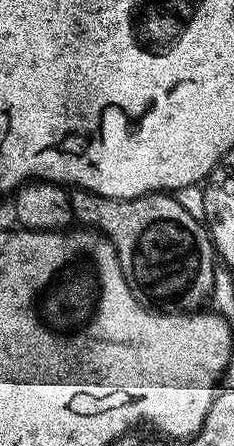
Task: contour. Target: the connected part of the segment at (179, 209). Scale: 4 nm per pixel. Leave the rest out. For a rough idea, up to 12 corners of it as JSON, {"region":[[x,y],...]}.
{"region":[[77,188],[82,227],[115,248],[161,312],[197,312],[218,267],[208,229],[169,192]]}

